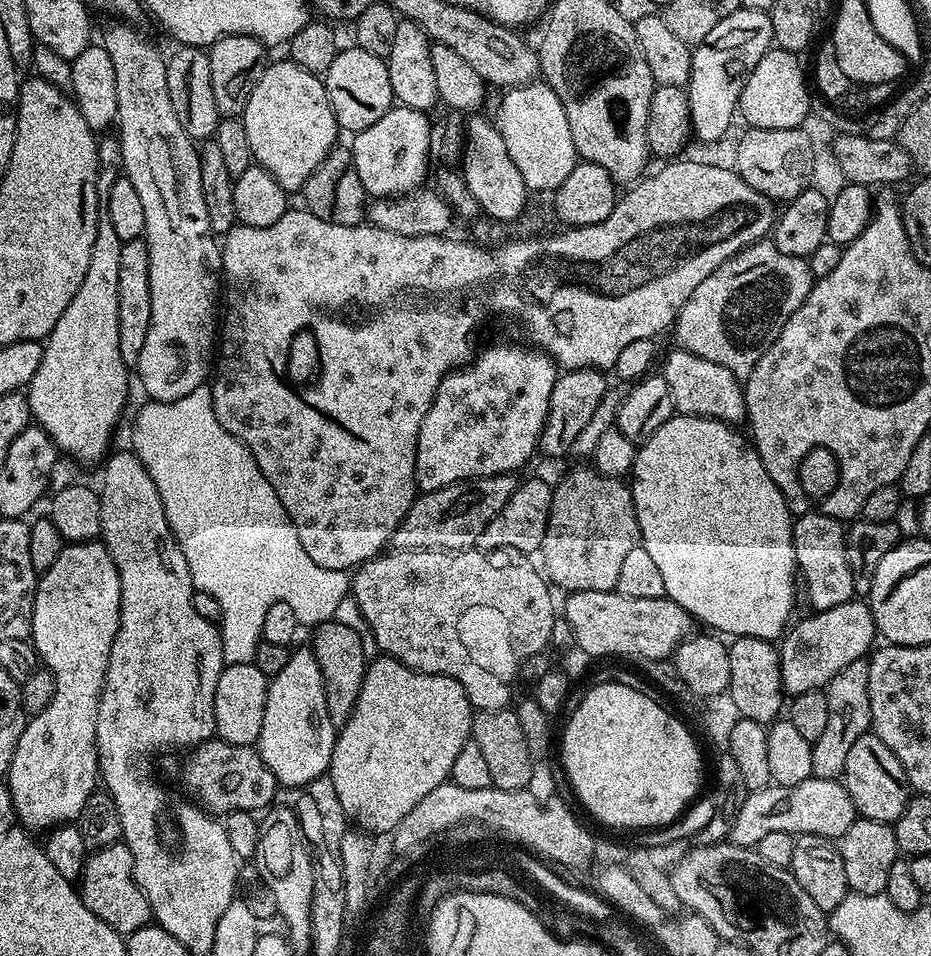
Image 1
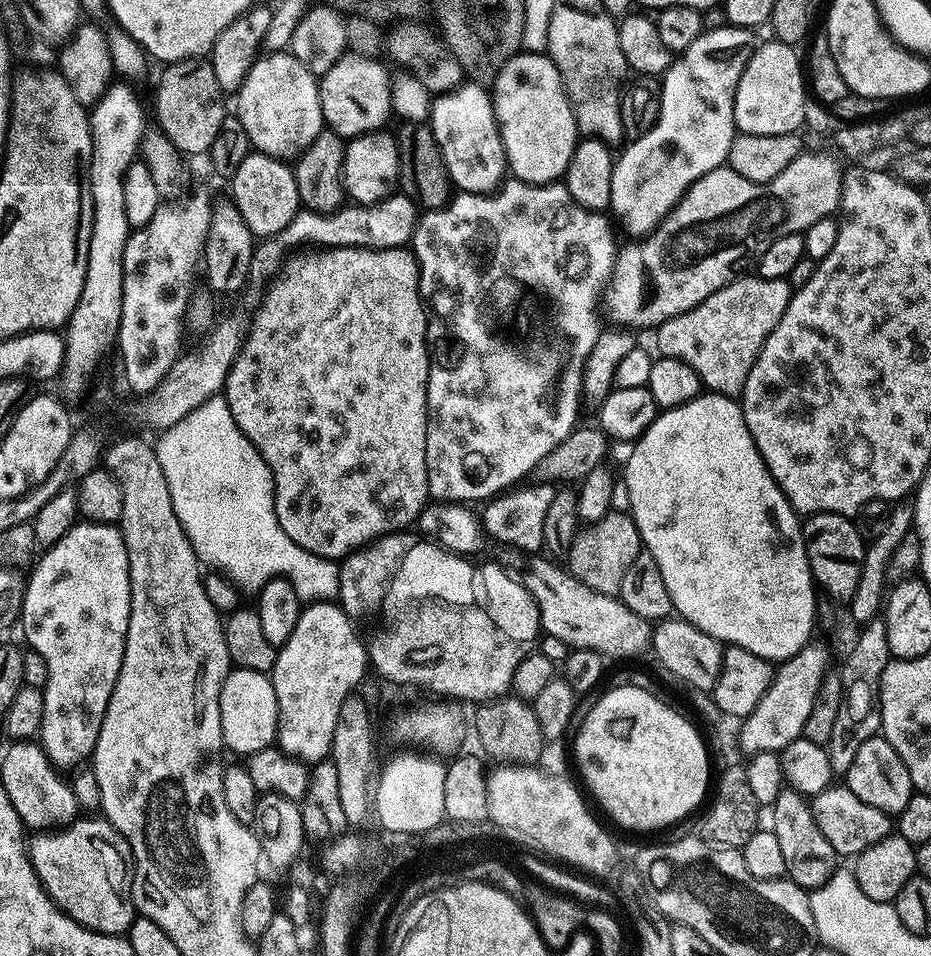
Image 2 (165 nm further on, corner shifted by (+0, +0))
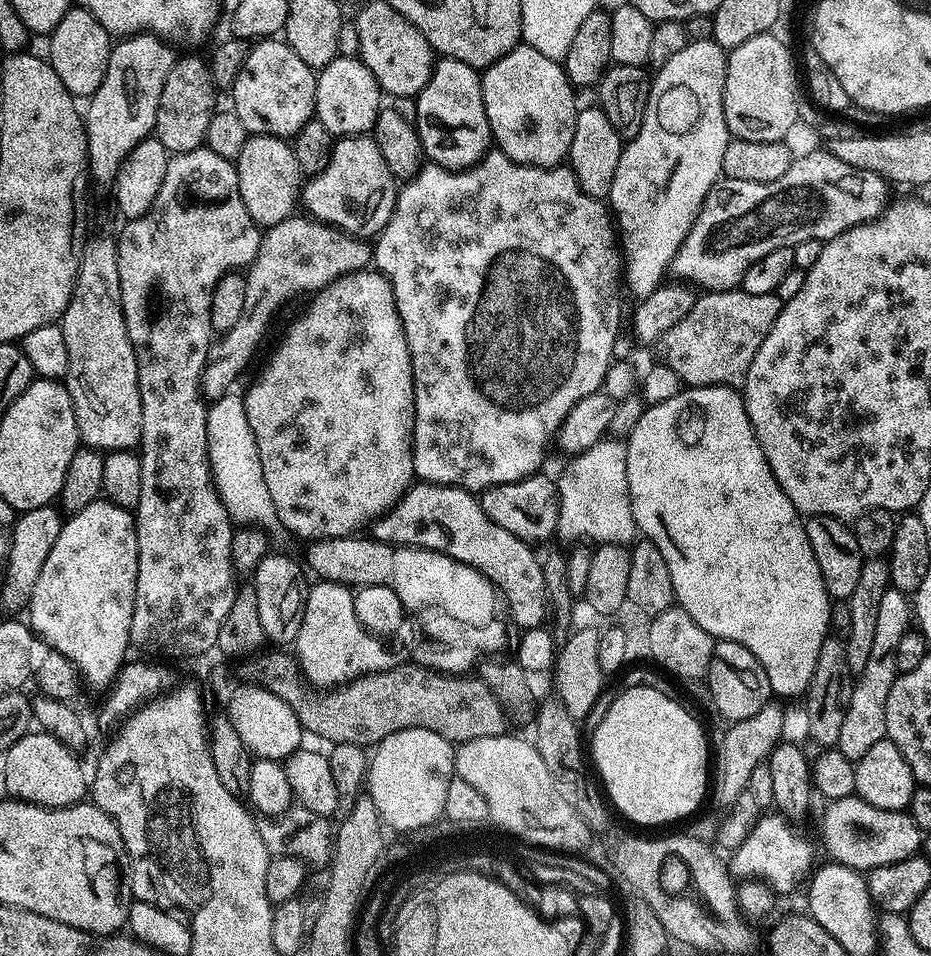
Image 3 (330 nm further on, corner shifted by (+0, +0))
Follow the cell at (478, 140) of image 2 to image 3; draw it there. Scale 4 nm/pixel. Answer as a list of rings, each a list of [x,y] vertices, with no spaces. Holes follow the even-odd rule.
[[[440,58],[433,63],[430,82],[415,96],[414,121],[425,157],[444,168],[463,170],[473,168],[490,151],[493,143],[490,122],[482,98],[482,76],[466,62]]]

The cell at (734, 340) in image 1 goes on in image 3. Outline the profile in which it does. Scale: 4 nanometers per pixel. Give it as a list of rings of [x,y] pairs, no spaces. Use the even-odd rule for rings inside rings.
[[[743,290],[708,292],[701,295],[686,314],[658,341],[663,363],[678,374],[685,385],[694,388],[739,389],[766,338],[778,318],[782,301],[774,294],[746,294]]]

